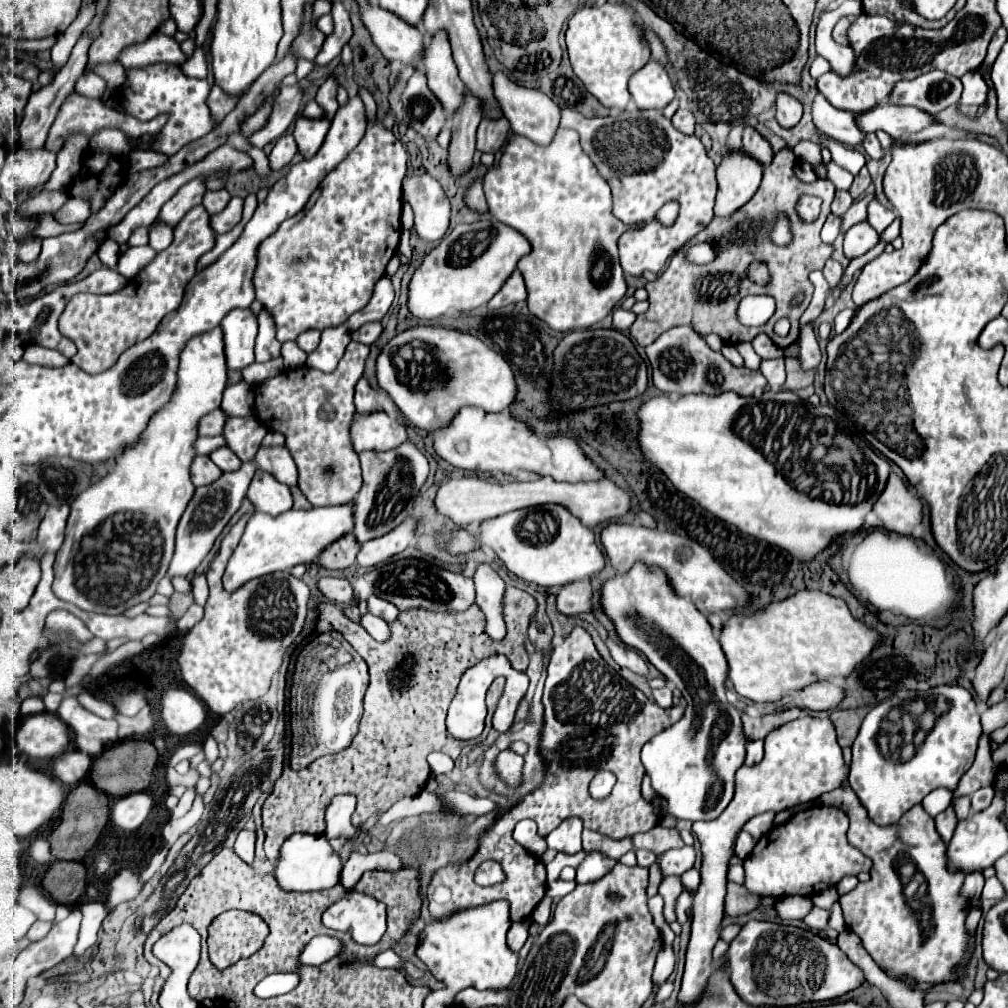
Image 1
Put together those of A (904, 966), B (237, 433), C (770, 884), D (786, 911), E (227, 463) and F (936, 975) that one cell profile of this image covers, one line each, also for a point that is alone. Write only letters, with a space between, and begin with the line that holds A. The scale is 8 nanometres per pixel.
A F
B
C
D
E

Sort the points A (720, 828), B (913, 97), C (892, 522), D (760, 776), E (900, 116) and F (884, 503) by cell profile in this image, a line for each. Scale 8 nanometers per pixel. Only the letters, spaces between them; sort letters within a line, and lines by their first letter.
A D
B
C F
E

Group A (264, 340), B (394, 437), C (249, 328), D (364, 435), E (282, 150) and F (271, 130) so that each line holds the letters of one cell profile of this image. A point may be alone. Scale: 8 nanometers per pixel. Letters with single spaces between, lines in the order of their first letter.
A
B D
C
E
F

